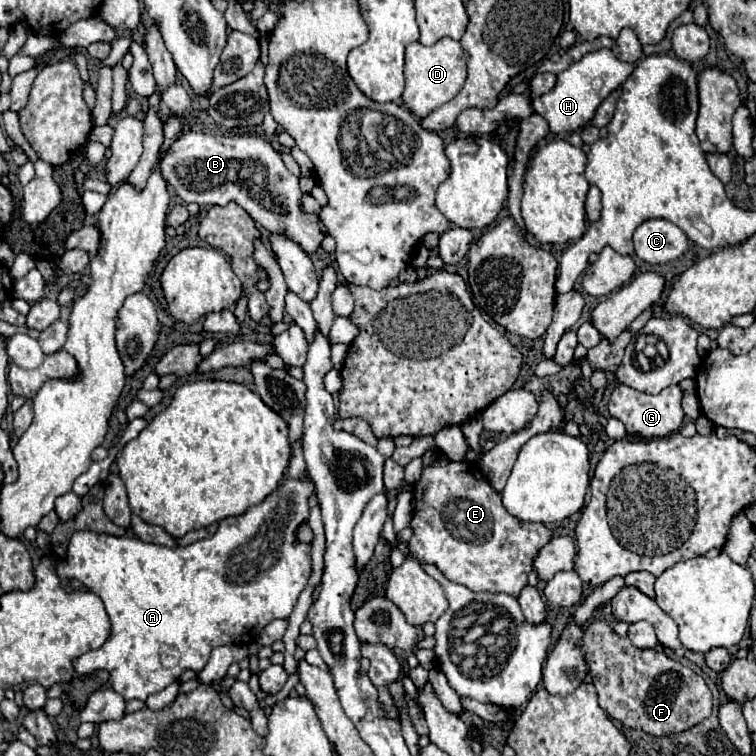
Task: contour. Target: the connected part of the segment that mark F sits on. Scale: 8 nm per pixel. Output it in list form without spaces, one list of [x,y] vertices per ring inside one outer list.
[[[604,620],[594,622],[586,628],[580,646],[588,660],[588,672],[590,672],[592,684],[598,690],[600,708],[604,708],[610,718],[622,722],[624,726],[634,730],[644,730],[646,734],[652,734],[652,736],[666,736],[666,734],[678,734],[678,732],[690,730],[692,726],[700,724],[712,714],[712,692],[706,686],[702,676],[682,666],[680,662],[668,658],[664,652],[638,650],[628,638],[616,636],[614,630]]]

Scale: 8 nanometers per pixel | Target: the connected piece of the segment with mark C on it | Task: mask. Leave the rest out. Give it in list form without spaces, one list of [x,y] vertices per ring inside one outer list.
[[[654,218],[634,232],[636,256],[648,264],[664,264],[680,258],[688,250],[688,236],[670,220]]]

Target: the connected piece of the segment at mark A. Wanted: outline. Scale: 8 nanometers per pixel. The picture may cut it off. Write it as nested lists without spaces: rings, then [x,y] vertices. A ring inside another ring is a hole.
[[[284,478],[282,484],[258,506],[252,506],[248,508],[244,514],[240,516],[230,516],[230,518],[224,518],[220,524],[218,524],[218,530],[212,538],[204,538],[204,540],[198,540],[190,546],[176,546],[176,548],[166,548],[166,546],[158,546],[158,544],[146,544],[142,542],[140,538],[126,538],[126,536],[108,536],[108,534],[98,534],[98,532],[90,532],[90,530],[84,530],[84,532],[74,532],[70,542],[68,542],[68,550],[66,550],[66,557],[61,559],[54,557],[56,562],[56,576],[60,578],[60,586],[64,590],[68,590],[68,584],[72,580],[78,580],[82,586],[86,586],[90,592],[98,594],[100,600],[104,602],[104,608],[110,616],[110,636],[108,640],[98,648],[98,650],[90,650],[78,658],[72,660],[72,668],[74,668],[74,674],[76,676],[84,676],[84,674],[90,674],[94,670],[108,670],[110,672],[110,684],[116,692],[120,692],[124,696],[124,700],[146,700],[150,694],[158,694],[160,690],[164,690],[170,682],[174,682],[184,670],[194,670],[194,672],[200,672],[208,658],[210,658],[210,652],[216,648],[216,646],[224,646],[224,644],[252,644],[258,640],[258,634],[262,632],[262,628],[266,624],[270,624],[272,620],[276,618],[288,618],[294,604],[298,602],[298,596],[300,592],[304,590],[308,578],[310,578],[310,546],[308,544],[294,544],[296,538],[294,538],[294,530],[304,522],[308,520],[308,496],[314,494],[314,484],[310,480],[294,480],[294,478]],[[162,644],[170,644],[174,646],[178,652],[180,652],[180,662],[174,666],[174,668],[164,668],[160,664],[160,646]]]

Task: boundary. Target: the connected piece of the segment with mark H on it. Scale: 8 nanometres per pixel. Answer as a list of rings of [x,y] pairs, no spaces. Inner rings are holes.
[[[600,48],[596,52],[590,52],[582,60],[574,62],[568,70],[558,74],[558,82],[556,82],[556,88],[552,92],[534,98],[534,112],[542,114],[548,120],[550,130],[554,134],[574,132],[576,128],[582,128],[592,120],[600,102],[612,90],[616,90],[620,84],[624,84],[626,78],[632,74],[632,70],[634,70],[634,64],[618,60],[612,54],[612,50],[608,50],[608,48]]]

